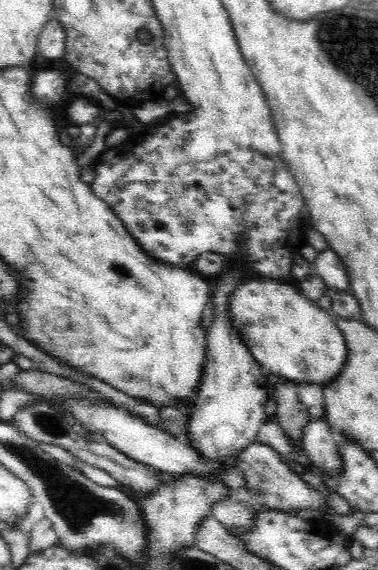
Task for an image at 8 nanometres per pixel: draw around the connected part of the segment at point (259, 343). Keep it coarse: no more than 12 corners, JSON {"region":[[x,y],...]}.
{"region":[[286,281],[241,282],[232,324],[266,374],[327,385],[348,350]]}

